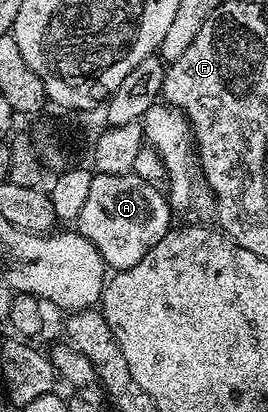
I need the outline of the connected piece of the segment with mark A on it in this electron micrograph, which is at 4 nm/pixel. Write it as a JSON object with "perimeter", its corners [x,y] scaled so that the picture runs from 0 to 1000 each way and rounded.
{"perimeter":[[[496,420],[347,422],[321,498],[306,498],[306,517],[276,541],[295,568],[317,570],[362,600],[422,660],[515,643],[515,633],[530,633],[530,624],[545,624],[545,614],[560,614],[560,604],[575,604],[575,595],[590,595],[590,585],[604,585],[604,575],[642,558],[649,505],[623,471],[590,456],[582,444],[534,437]]]}

